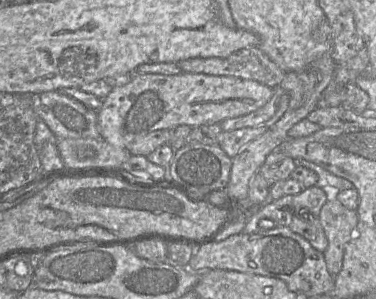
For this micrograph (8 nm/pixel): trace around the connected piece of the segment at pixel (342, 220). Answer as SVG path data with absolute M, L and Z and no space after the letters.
M331 195L317 219L328 239L328 247L323 252L327 270L335 277L342 269L346 245L355 234L358 215Z

